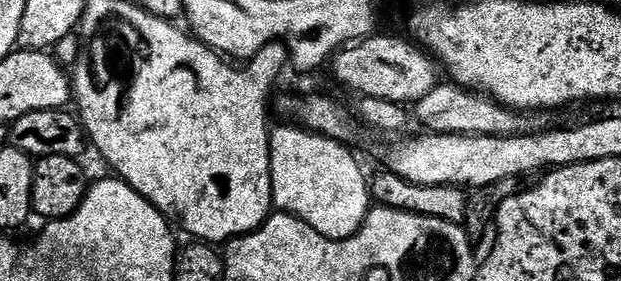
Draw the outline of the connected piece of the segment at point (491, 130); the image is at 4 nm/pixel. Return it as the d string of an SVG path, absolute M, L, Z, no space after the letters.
M449 81L439 82L432 93L413 104L412 115L418 118L419 128L435 135L521 135L548 127L545 114L512 111L485 93L468 91Z

